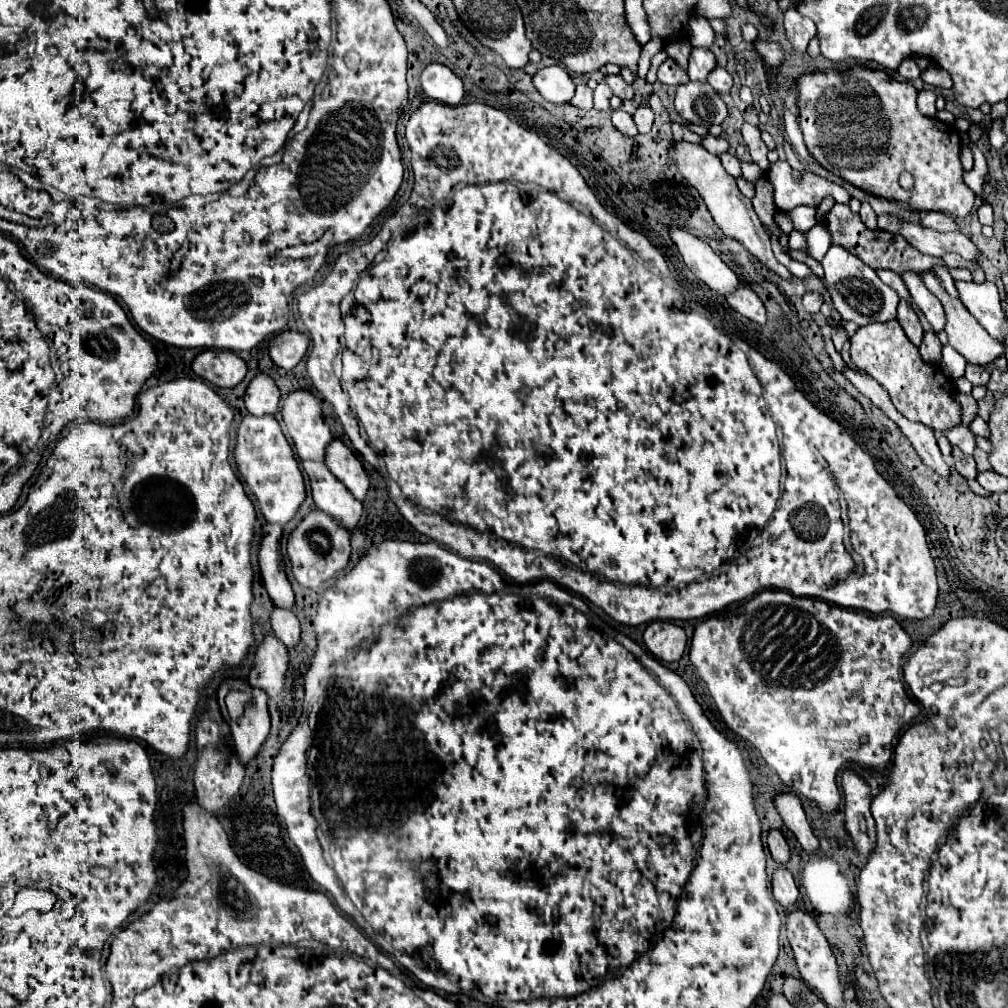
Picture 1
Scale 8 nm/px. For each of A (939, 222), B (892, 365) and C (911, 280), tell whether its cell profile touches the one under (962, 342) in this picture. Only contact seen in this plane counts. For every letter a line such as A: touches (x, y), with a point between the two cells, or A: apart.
A: apart
B: apart
C: touches (939, 300)

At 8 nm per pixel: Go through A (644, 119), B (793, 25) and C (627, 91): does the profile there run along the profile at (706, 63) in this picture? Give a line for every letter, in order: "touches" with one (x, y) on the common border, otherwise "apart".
A: apart
B: apart
C: apart

